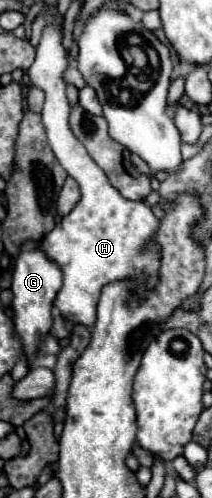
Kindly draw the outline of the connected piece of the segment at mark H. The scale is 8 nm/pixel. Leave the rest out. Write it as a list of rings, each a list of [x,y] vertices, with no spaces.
[[[49,24],[45,28],[43,38],[37,46],[35,62],[31,64],[27,74],[37,88],[45,90],[43,124],[47,130],[47,140],[59,164],[79,184],[81,200],[41,240],[41,250],[63,272],[63,286],[57,292],[55,306],[73,324],[85,324],[91,328],[95,324],[99,294],[105,284],[115,280],[125,280],[131,276],[145,276],[149,278],[149,286],[155,284],[159,254],[155,246],[151,246],[147,252],[143,252],[143,248],[153,238],[159,220],[155,218],[151,208],[145,206],[145,202],[133,202],[123,198],[111,186],[105,172],[87,154],[85,146],[73,136],[69,128],[71,106],[65,98],[65,82],[63,82],[63,70],[67,68],[67,60],[65,60],[65,48],[61,44],[61,38],[63,34],[55,24]]]

